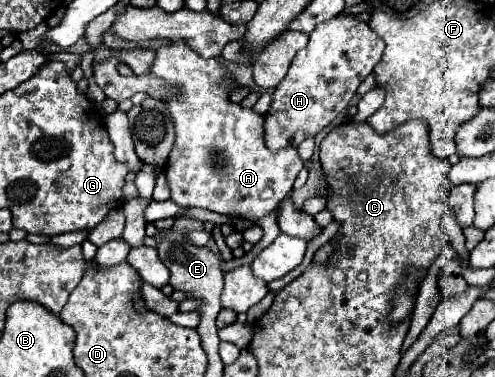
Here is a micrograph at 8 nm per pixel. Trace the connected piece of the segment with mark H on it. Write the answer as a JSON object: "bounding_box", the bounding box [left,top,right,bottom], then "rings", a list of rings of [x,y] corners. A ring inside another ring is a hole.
{"bounding_box":[264,16,384,152],"rings":[[[334,16],[316,26],[308,46],[294,56],[288,74],[272,94],[270,110],[264,116],[268,150],[276,152],[286,146],[300,146],[302,140],[322,132],[348,106],[356,88],[380,62],[382,52],[384,42],[380,36],[356,16]]]}

